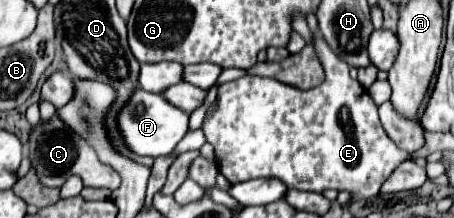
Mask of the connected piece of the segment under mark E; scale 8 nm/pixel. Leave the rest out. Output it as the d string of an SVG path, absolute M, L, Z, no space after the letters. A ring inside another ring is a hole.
M315 35L313 41L319 61L325 69L325 81L311 89L299 89L287 83L281 83L271 77L245 75L241 79L223 83L219 87L217 111L203 121L203 131L207 143L215 147L215 161L225 179L235 185L255 177L277 177L285 181L291 189L315 191L321 193L325 189L347 191L353 201L371 199L379 195L385 179L397 169L409 153L397 149L393 141L383 133L381 121L377 117L377 107L369 93L359 85L359 81L351 79L349 65L341 61L329 45L325 45L321 35Z

